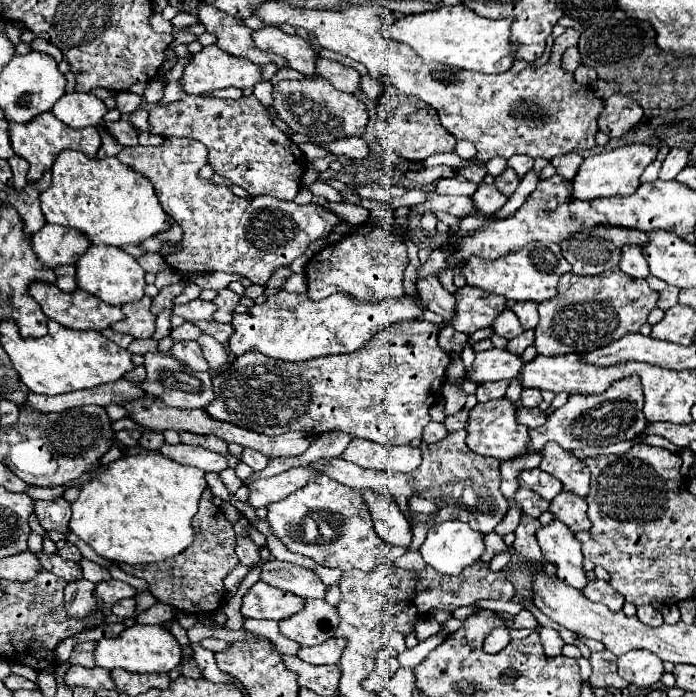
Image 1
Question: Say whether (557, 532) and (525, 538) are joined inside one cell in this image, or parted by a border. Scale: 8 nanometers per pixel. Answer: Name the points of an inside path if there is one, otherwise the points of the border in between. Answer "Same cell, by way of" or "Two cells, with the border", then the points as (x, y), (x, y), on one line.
Two cells, with the border (540, 526), (540, 529), (536, 530), (536, 540), (541, 548), (543, 560), (547, 561), (547, 563), (552, 563), (556, 567), (556, 578)

